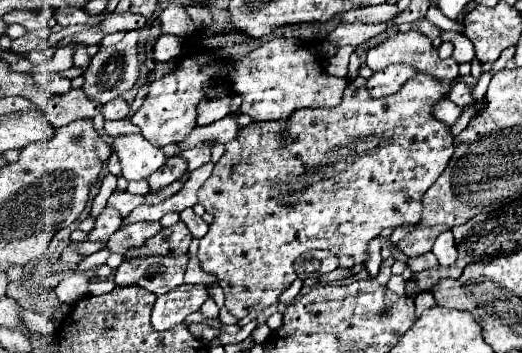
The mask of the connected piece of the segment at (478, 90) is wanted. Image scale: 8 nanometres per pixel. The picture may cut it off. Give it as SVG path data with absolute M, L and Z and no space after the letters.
M485 72L479 77L475 85L469 85L472 94L473 96L475 96L476 100L480 100L481 98L484 97L492 77L493 74L491 74L490 72Z

